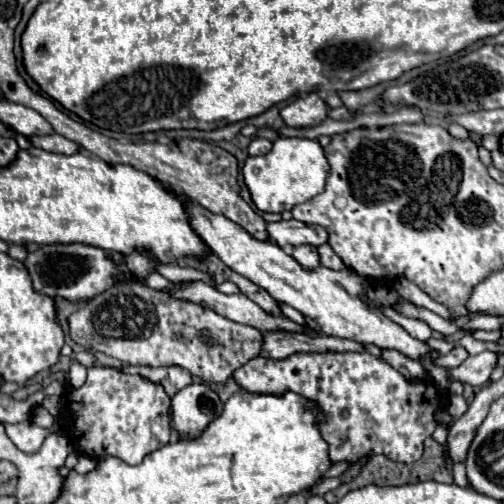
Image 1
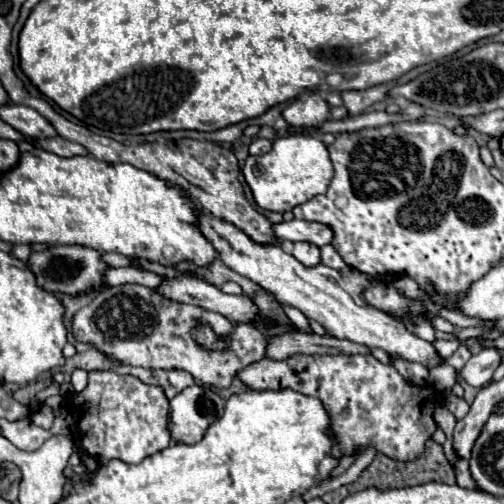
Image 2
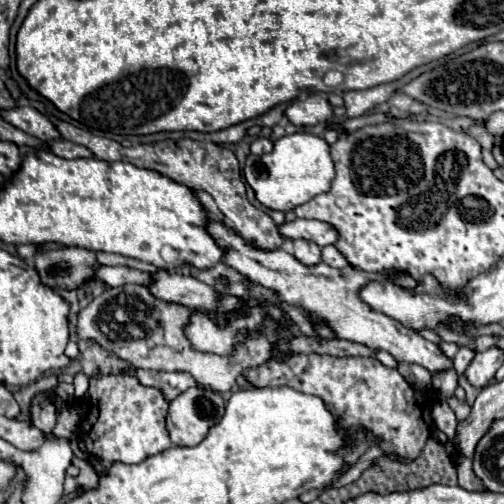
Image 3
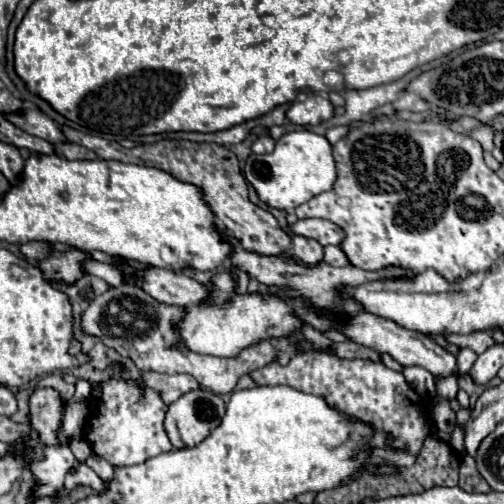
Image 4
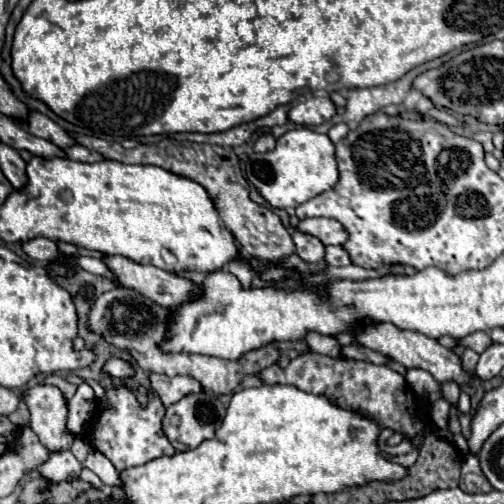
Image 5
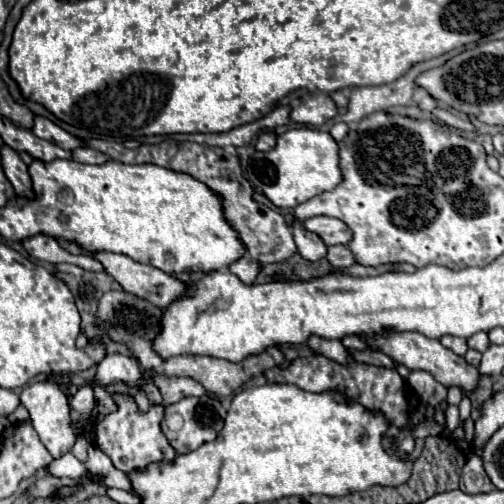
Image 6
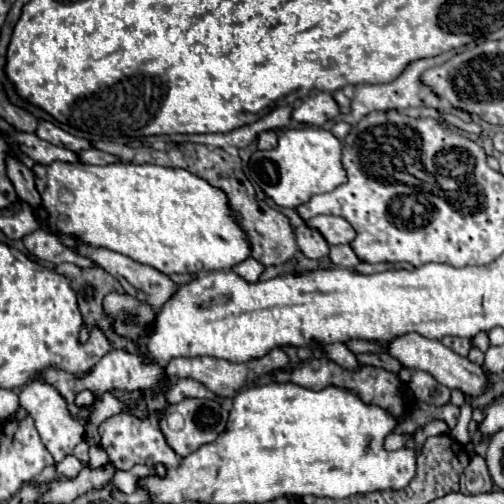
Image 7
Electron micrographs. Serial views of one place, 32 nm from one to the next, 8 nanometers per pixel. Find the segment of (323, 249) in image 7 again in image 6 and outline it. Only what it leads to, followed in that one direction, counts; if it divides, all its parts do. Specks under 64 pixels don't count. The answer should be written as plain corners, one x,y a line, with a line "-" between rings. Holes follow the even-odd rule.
294,226
292,234
294,234
294,242
296,242
296,248
298,248
298,254
304,260
316,262
316,260
322,260
326,256
326,244
316,234
304,230
302,226

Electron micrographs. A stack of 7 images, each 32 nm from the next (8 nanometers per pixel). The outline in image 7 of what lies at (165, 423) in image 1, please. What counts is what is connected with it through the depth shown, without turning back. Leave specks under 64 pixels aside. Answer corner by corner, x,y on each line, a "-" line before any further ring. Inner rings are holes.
120,412
116,416
110,416
108,420
104,420
98,428
100,434
100,446
106,450
108,458
112,460
112,464
118,470
130,470
136,464
164,464
164,466
178,466
178,456
176,452
172,452
172,448
166,444
164,434
160,432
158,420
160,420
160,412
152,412
144,418
136,418
132,414

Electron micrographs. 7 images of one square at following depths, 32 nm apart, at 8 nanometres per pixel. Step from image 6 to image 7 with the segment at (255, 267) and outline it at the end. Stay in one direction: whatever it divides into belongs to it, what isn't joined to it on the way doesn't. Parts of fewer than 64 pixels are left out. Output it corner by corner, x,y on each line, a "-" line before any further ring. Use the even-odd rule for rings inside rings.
250,256
242,263
234,266
232,269
245,281
255,283
259,280
259,277
265,270
265,267

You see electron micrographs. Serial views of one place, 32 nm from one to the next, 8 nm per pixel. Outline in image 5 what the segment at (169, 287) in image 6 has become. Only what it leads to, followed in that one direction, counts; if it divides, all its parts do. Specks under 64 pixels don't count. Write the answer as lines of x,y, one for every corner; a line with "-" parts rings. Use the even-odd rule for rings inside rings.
106,256
104,262
118,276
122,286
148,296
160,306
176,306
200,296
198,284
174,272
166,272
156,266
142,266
124,256

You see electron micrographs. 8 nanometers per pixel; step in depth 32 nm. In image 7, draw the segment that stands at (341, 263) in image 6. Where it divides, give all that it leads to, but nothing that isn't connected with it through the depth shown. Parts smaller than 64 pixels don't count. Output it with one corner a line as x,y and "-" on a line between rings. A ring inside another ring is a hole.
344,244
344,246
330,246
328,258
332,260
334,266
340,266
340,268
354,268
356,264
360,264
358,256
354,254
354,250
348,244

